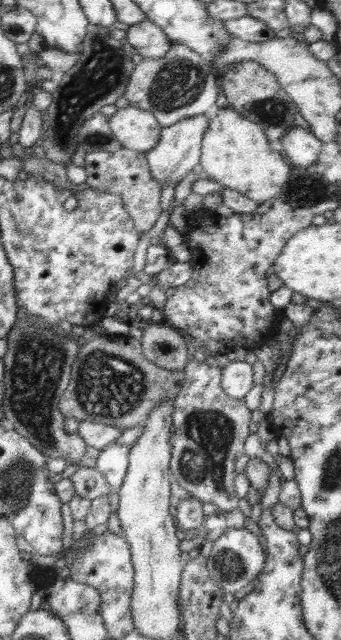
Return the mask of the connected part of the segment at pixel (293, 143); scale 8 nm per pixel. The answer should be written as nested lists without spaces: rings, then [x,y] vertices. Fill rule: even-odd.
[[[296,126],[280,141],[283,147],[282,153],[291,166],[308,169],[318,163],[323,143],[307,129]]]

